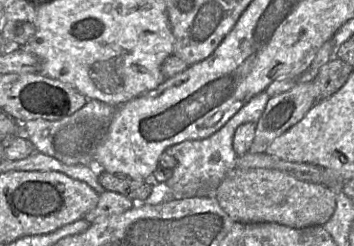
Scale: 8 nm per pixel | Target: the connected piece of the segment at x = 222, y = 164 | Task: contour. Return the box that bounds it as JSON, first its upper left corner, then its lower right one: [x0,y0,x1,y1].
[145,91,271,204]

